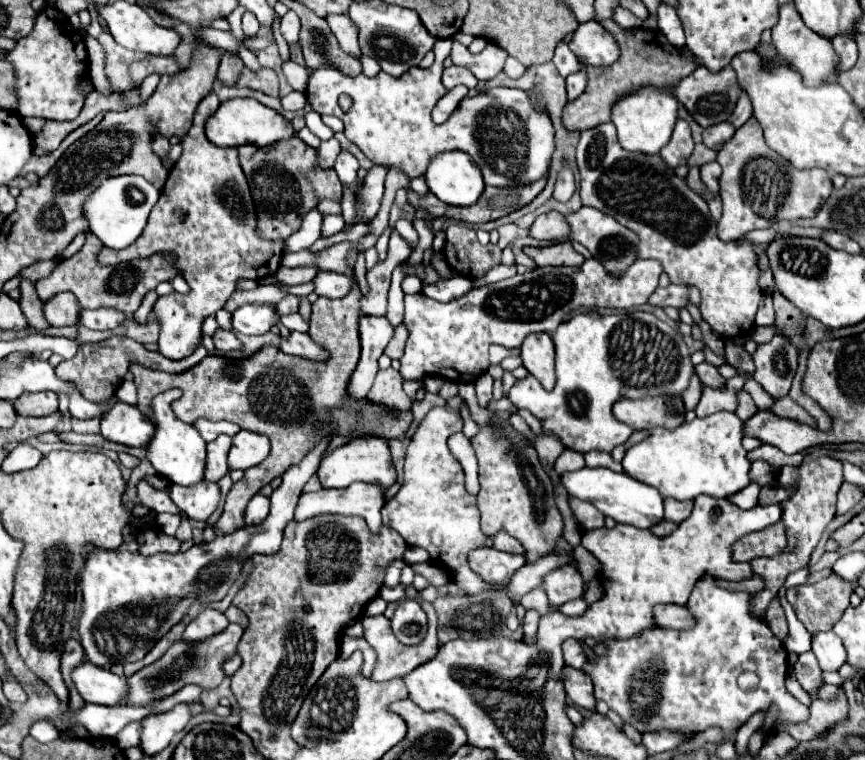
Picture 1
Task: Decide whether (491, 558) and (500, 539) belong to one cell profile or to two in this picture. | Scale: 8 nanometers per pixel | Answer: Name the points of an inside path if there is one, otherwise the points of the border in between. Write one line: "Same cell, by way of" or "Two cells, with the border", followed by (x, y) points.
Two cells, with the border (493, 547), (496, 548), (496, 550), (500, 550), (500, 552), (517, 554), (521, 555), (521, 557), (526, 558)

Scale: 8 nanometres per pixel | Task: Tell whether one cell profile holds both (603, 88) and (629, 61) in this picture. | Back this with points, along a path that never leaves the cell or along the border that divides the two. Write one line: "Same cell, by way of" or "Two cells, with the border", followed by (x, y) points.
Same cell, by way of (623, 82)

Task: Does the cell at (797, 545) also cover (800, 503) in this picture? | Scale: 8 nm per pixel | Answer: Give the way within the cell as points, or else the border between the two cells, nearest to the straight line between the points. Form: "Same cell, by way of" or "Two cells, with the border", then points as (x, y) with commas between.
Same cell, by way of (804, 524)

